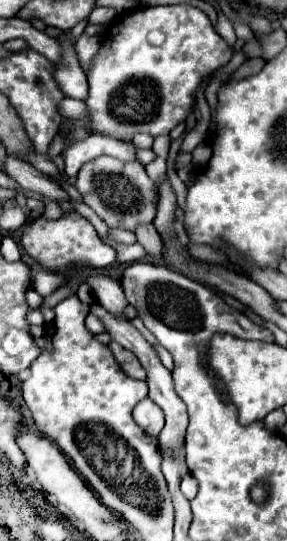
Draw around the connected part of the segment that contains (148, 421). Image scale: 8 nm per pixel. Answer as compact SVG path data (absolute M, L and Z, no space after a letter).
M150 398L142 400L140 404L136 404L132 416L134 416L136 424L142 426L152 436L158 436L160 430L162 430L162 426L164 426L164 412L160 410L160 406L152 404Z

